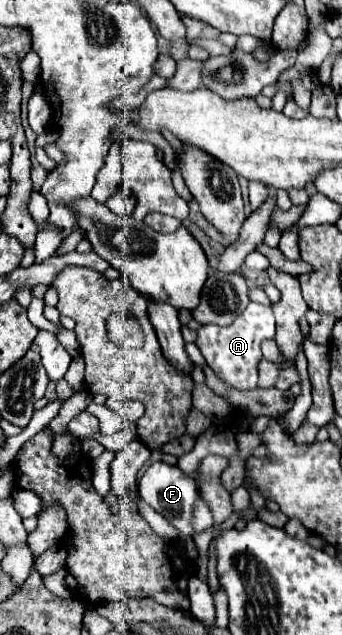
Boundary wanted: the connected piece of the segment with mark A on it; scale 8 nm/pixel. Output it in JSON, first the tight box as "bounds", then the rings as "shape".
{"bounds":[198,303,274,391],"shape":[[[250,303],[242,315],[236,317],[236,321],[228,327],[220,325],[202,325],[198,329],[198,349],[202,351],[206,363],[214,369],[214,373],[226,381],[228,385],[240,389],[240,391],[250,391],[258,387],[258,363],[262,359],[260,343],[264,339],[274,339],[274,315],[270,307]]]}

